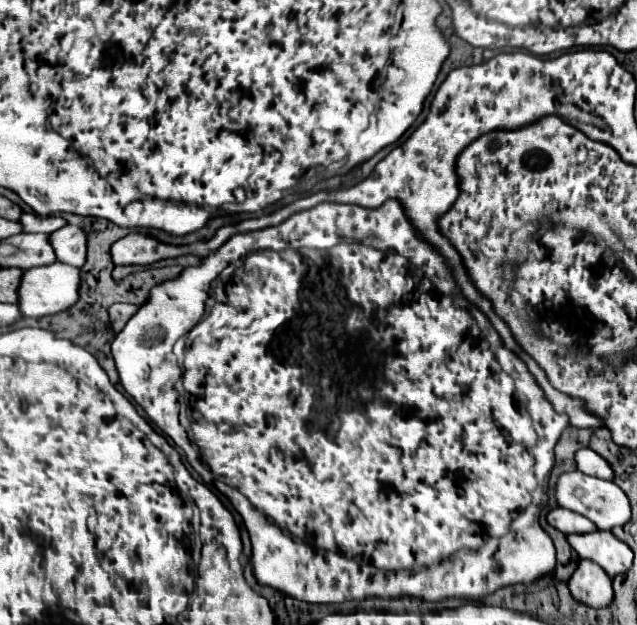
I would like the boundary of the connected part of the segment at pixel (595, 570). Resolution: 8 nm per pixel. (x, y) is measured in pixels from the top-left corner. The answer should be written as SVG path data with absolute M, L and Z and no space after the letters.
M580 560L578 568L568 580L568 588L578 602L592 608L606 608L614 598L612 580L598 564L590 560Z

